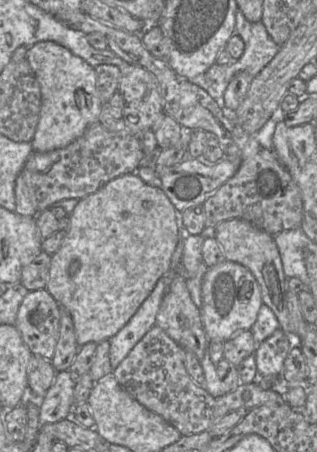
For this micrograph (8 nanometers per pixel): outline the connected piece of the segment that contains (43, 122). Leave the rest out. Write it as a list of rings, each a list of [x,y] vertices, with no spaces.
[[[37,42],[29,47],[28,61],[39,83],[41,110],[31,146],[33,151],[45,153],[68,146],[84,134],[89,126],[99,122],[102,102],[96,88],[96,72],[82,58],[53,42]]]

